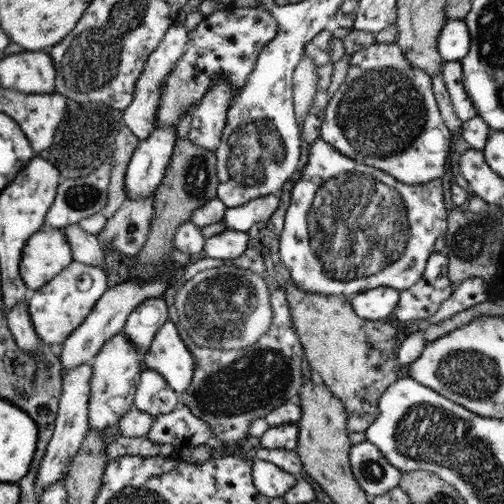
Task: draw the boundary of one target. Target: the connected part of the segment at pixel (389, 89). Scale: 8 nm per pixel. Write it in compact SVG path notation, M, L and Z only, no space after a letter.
M374 42L351 56L346 79L329 100L319 131L320 137L346 157L382 170L407 185L443 178L448 171L452 133L442 120L431 76L411 66L395 42Z

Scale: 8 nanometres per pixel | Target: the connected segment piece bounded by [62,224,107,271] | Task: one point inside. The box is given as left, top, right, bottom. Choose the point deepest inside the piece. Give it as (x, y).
(87, 249)

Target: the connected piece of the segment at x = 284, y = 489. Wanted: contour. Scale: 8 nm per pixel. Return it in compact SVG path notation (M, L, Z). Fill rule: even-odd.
M257 459L254 461L253 478L262 494L268 498L278 498L284 497L297 484L299 476L281 470L273 463Z

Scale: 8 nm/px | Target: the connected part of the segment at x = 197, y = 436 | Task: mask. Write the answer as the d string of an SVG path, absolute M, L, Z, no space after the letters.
M180 404L172 413L158 416L154 420L147 435L154 444L196 447L208 443L209 438L213 437L211 427Z

